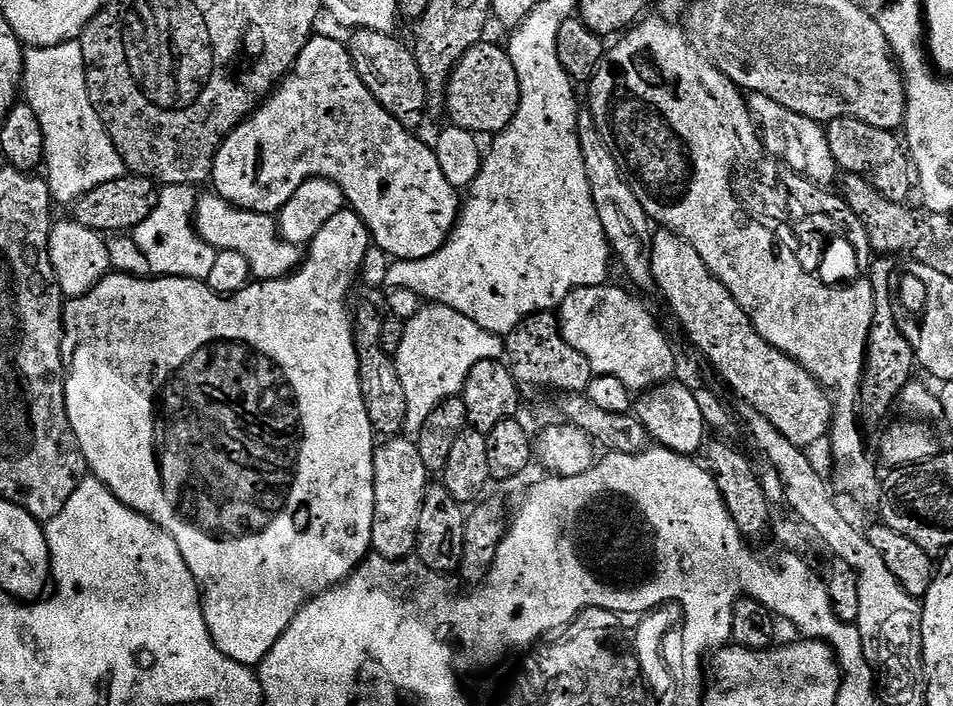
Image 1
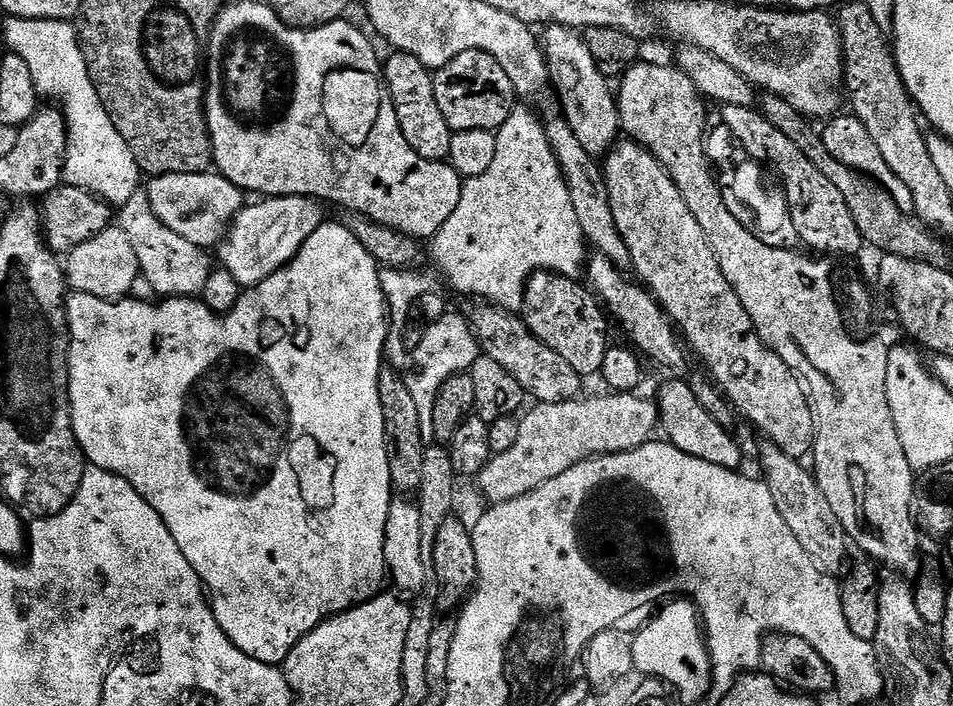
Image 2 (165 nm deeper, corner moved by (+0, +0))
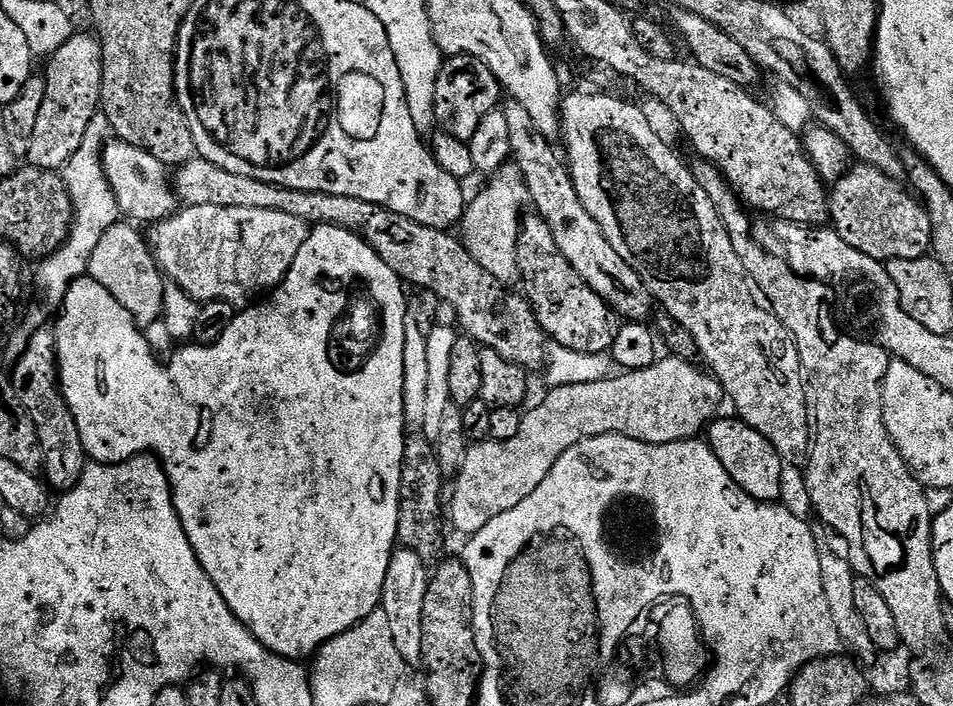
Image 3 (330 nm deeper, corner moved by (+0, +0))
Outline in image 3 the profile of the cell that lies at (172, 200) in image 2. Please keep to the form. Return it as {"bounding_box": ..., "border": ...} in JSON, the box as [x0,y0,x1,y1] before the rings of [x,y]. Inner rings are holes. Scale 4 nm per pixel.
{"bounding_box":[104,139,178,222],"border":[[[113,139],[104,148],[104,173],[110,182],[110,190],[114,190],[121,213],[129,221],[155,222],[176,215],[178,199],[169,169],[162,162],[158,162],[154,154],[127,144],[125,140]]]}

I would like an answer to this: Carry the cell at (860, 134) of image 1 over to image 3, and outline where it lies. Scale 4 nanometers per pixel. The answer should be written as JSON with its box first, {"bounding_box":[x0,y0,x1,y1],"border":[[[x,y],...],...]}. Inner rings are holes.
{"bounding_box":[830,163,932,262],"border":[[[853,163],[840,181],[831,185],[830,224],[846,243],[854,246],[854,250],[862,250],[862,254],[881,262],[917,260],[929,255],[932,246],[932,227],[923,204],[901,181],[882,174],[882,170],[869,164]]]}

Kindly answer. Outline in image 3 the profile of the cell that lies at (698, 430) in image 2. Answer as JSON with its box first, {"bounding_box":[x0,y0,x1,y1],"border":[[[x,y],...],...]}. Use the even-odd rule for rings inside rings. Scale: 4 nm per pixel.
{"bounding_box":[706,418,786,502],"border":[[[731,418],[732,420],[713,419],[706,429],[706,442],[714,450],[716,460],[722,462],[726,474],[750,498],[765,502],[779,501],[780,491],[784,488],[784,471],[786,465],[780,459],[778,450],[758,434],[745,420]]]}

